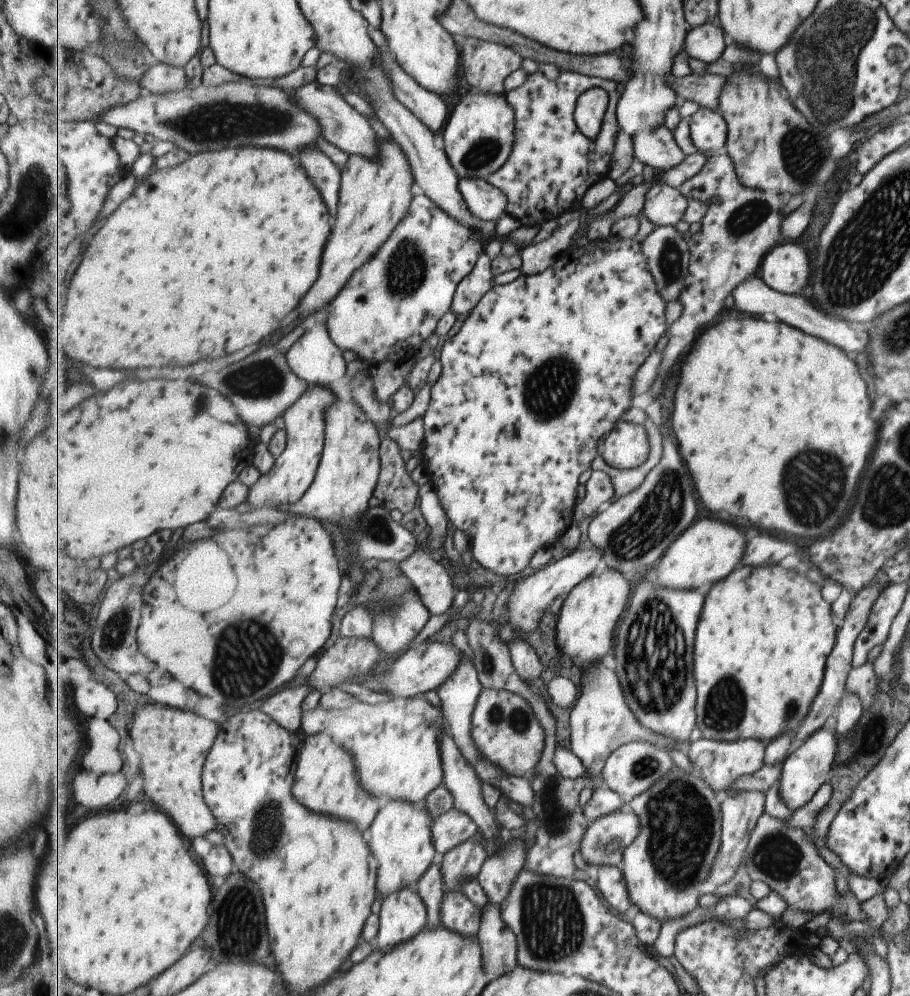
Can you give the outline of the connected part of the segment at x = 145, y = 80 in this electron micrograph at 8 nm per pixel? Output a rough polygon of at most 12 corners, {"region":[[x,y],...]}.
{"region":[[151,62],[141,90],[168,94],[187,89],[183,67]]}

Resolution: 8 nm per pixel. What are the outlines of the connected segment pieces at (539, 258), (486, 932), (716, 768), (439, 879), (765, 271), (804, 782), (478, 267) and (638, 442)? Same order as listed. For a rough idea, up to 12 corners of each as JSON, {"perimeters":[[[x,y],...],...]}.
{"perimeters":[[[584,216],[555,230],[547,240],[521,250],[521,274],[553,266],[583,227]],[[489,901],[478,932],[485,970],[493,979],[518,962],[518,940]],[[702,736],[687,756],[724,799],[765,766],[766,742]],[[440,858],[418,880],[428,908],[427,928],[443,925],[444,872]],[[784,241],[765,255],[760,274],[773,290],[809,284],[809,254]],[[819,727],[783,761],[781,798],[792,812],[829,778],[837,732]],[[483,253],[459,283],[451,311],[469,314],[493,287]],[[621,421],[605,437],[613,468],[634,469],[650,450],[646,427]]]}

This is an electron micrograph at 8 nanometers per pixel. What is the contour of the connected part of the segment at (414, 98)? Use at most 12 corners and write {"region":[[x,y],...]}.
{"region":[[382,51],[395,96],[439,136],[447,104]]}

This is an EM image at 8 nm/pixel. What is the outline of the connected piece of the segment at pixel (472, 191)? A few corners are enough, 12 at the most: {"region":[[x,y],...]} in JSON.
{"region":[[481,177],[460,178],[470,211],[484,221],[506,214],[505,193]]}

